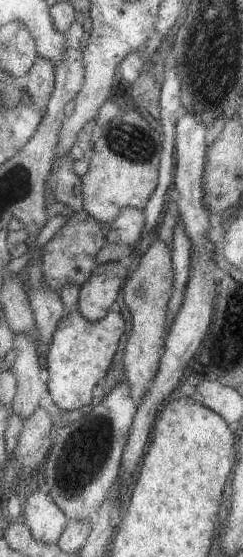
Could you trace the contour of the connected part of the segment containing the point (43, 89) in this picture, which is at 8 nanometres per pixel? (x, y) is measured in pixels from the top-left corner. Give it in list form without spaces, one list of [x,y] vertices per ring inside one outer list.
[[[36,57],[32,67],[26,71],[26,93],[32,97],[36,109],[44,109],[48,103],[48,97],[54,89],[54,61]]]

